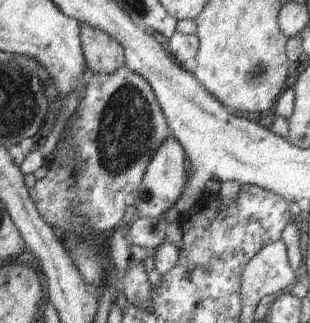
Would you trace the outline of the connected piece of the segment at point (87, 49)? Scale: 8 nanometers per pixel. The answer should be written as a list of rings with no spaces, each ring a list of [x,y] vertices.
[[[79,22],[82,53],[89,73],[114,73],[125,64],[123,45],[105,31]]]

